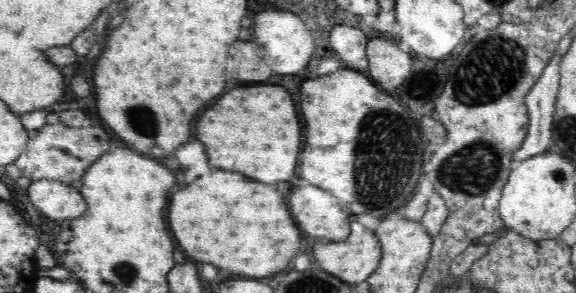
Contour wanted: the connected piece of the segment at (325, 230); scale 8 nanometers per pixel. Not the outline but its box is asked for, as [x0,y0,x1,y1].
[289,184,350,241]

